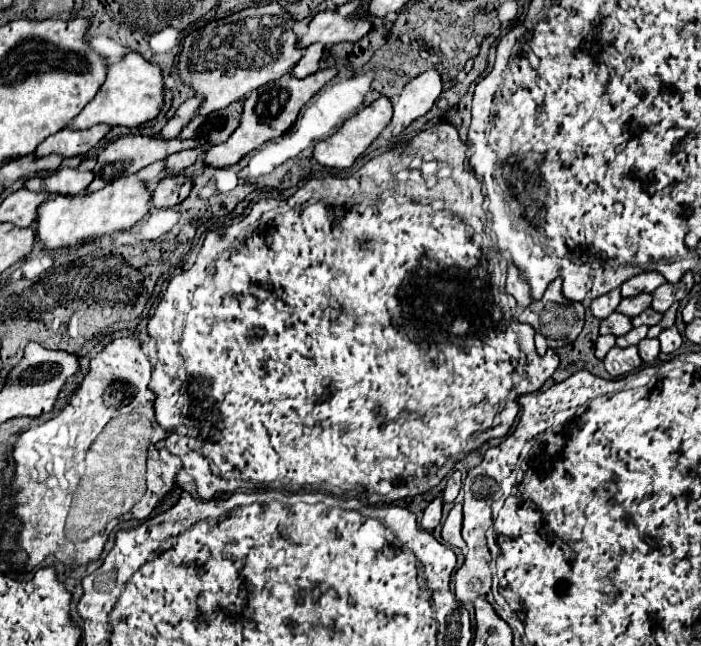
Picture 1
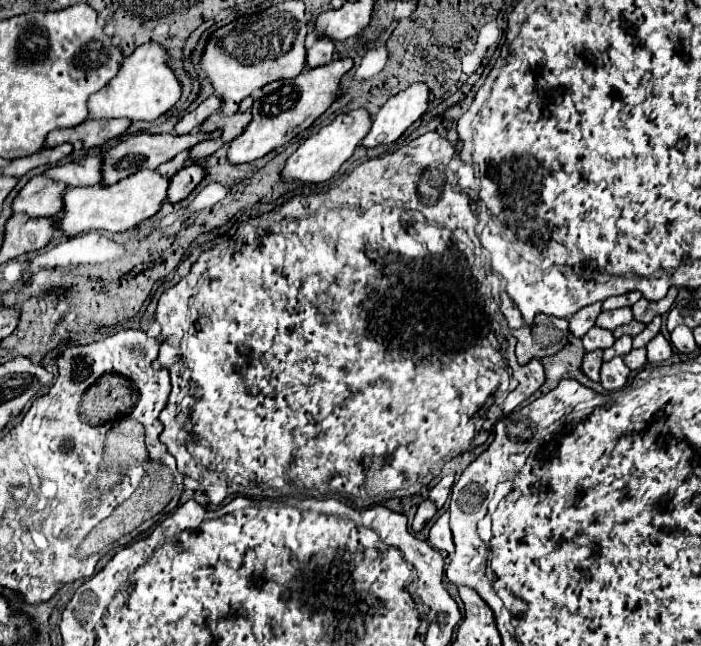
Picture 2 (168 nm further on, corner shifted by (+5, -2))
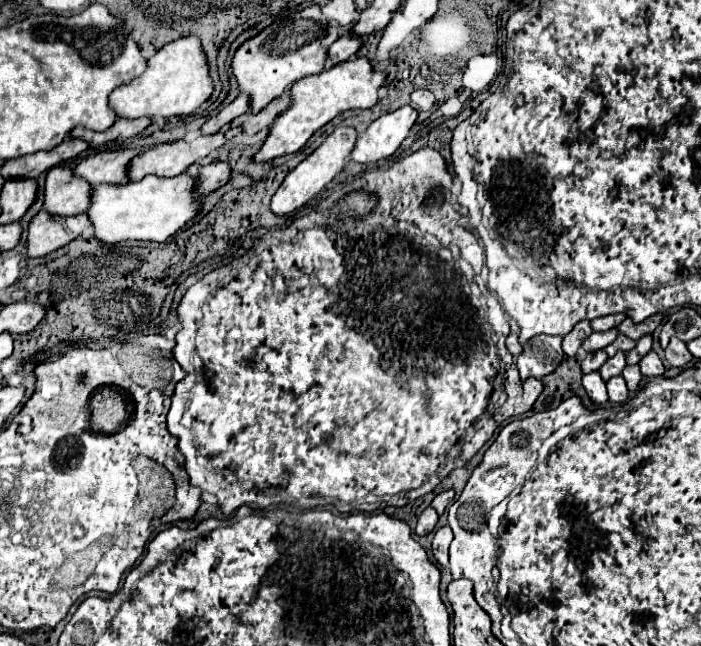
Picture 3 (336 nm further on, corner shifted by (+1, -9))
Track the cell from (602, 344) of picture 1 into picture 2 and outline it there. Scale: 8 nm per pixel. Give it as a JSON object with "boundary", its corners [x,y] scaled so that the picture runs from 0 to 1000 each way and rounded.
{"boundary":[[[852,540],[852,543],[846,543],[846,546],[835,546],[835,553],[832,553],[832,565],[829,565],[829,571],[832,571],[832,577],[843,587],[843,590],[854,590],[854,571],[857,571],[857,553],[860,553],[860,543],[857,540]]]}

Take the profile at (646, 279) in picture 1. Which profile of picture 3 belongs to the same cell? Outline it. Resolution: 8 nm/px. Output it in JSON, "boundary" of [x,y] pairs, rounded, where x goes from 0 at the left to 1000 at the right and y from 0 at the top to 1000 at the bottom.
{"boundary":[[[880,486],[880,489],[854,489],[852,495],[843,495],[843,508],[860,514],[860,511],[869,511],[874,505],[883,505],[889,495],[892,495],[889,486]]]}

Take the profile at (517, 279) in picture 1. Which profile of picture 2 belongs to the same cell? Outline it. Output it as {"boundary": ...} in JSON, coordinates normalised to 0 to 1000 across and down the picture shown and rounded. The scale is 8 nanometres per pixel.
{"boundary":[[[718,450],[715,454],[715,485],[720,488],[726,509],[740,509],[746,503],[746,491],[740,485],[740,478],[732,472],[732,463]]]}

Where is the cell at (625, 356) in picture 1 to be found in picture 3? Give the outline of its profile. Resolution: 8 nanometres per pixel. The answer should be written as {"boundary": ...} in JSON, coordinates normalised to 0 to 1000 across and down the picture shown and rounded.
{"boundary":[[[877,582],[874,588],[866,588],[866,604],[869,604],[869,619],[877,625],[889,625],[897,616],[897,601],[889,582]]]}

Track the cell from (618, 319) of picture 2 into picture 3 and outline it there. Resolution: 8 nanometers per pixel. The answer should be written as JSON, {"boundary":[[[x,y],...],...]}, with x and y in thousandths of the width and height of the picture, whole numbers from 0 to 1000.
{"boundary":[[[880,508],[863,511],[863,514],[846,514],[840,523],[835,523],[832,529],[832,542],[835,545],[846,545],[852,539],[863,539],[866,533],[872,533],[880,523]]]}

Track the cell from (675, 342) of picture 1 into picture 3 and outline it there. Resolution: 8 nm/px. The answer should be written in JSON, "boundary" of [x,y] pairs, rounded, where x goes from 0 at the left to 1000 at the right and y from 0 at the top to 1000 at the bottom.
{"boundary":[[[929,542],[923,551],[914,554],[912,567],[914,567],[914,576],[917,576],[920,582],[943,582],[943,579],[949,576],[946,557],[943,557],[943,554],[937,551],[937,545],[932,545],[932,542]]]}

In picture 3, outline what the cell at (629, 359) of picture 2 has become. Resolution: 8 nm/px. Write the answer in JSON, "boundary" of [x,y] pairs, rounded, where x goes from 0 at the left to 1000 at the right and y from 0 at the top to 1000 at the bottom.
{"boundary":[[[903,563],[903,567],[892,567],[892,573],[889,573],[886,582],[892,585],[894,601],[897,601],[900,607],[906,607],[906,604],[912,601],[912,591],[914,591],[914,573],[912,573],[909,563]]]}

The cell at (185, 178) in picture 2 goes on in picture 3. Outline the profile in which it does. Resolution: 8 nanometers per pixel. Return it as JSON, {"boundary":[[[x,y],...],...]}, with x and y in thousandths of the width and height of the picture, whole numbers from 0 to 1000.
{"boundary":[[[298,251],[281,269],[281,300],[298,300],[327,279],[327,257],[321,251]]]}

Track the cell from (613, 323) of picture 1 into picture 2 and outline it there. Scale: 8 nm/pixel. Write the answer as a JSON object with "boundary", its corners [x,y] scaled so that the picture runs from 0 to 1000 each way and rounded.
{"boundary":[[[843,506],[835,522],[829,525],[835,543],[852,543],[852,540],[866,540],[877,531],[874,515],[866,509],[854,509],[854,506]]]}

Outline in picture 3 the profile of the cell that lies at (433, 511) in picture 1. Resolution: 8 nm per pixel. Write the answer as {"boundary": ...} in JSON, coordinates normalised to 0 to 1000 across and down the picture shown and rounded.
{"boundary":[[[615,783],[606,786],[603,796],[598,799],[598,808],[595,808],[592,827],[595,827],[595,830],[606,830],[606,827],[612,827],[612,824],[621,817],[623,805],[626,805],[626,796],[621,793],[621,786],[615,786]]]}

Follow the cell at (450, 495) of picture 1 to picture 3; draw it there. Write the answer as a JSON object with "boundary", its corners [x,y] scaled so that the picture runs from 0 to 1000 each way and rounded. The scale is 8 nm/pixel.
{"boundary":[[[632,759],[632,762],[626,762],[626,765],[618,771],[615,783],[618,783],[626,796],[632,796],[632,789],[643,780],[643,765],[649,765],[649,762],[646,762],[646,759]]]}

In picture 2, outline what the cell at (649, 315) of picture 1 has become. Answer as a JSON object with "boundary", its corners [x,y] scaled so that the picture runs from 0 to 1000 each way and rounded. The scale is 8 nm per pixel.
{"boundary":[[[900,497],[900,500],[894,500],[894,503],[886,503],[886,506],[874,509],[874,522],[877,522],[877,525],[883,525],[883,522],[889,522],[889,519],[900,519],[900,522],[906,522],[906,519],[914,515],[917,509],[920,509],[920,503],[909,500],[909,497]]]}

